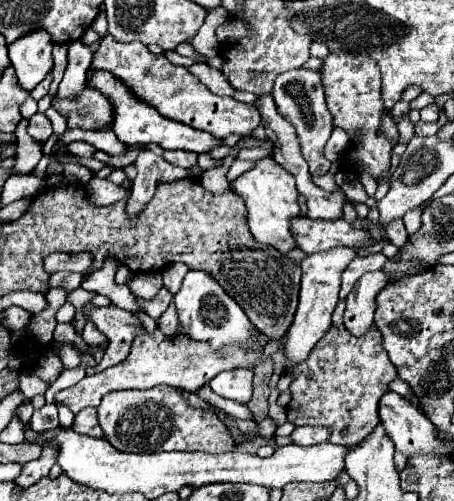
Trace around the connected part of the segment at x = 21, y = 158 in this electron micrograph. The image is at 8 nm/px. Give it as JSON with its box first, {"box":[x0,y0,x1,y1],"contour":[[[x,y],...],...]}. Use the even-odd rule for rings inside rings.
{"box":[16,120,42,172],"contour":[[[22,120],[18,126],[18,162],[16,162],[16,170],[18,172],[30,172],[36,168],[36,164],[42,158],[42,144],[38,144],[28,132],[28,120]]]}

